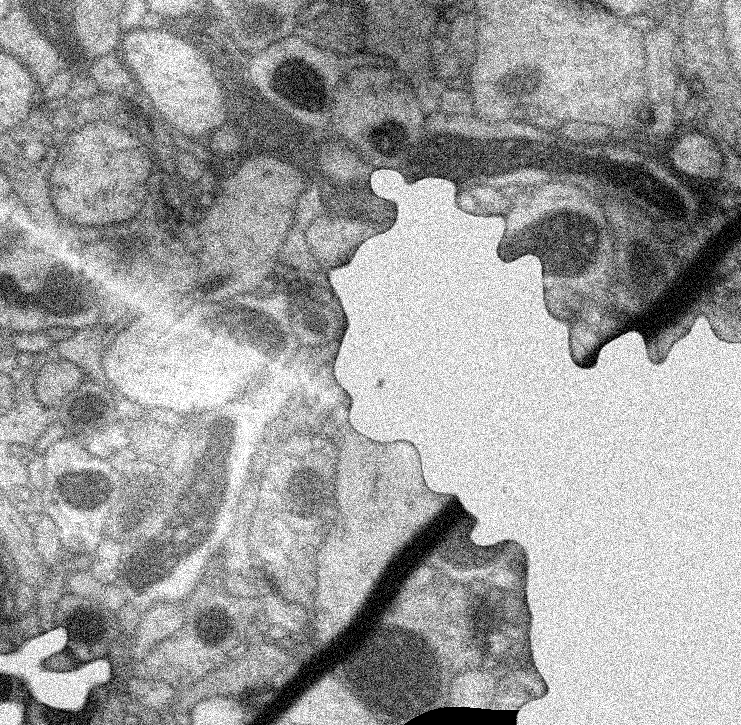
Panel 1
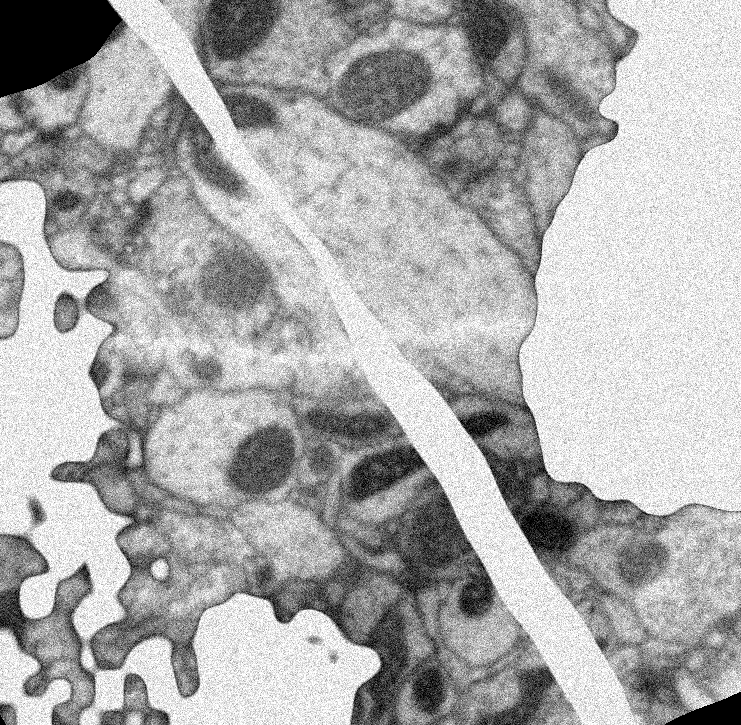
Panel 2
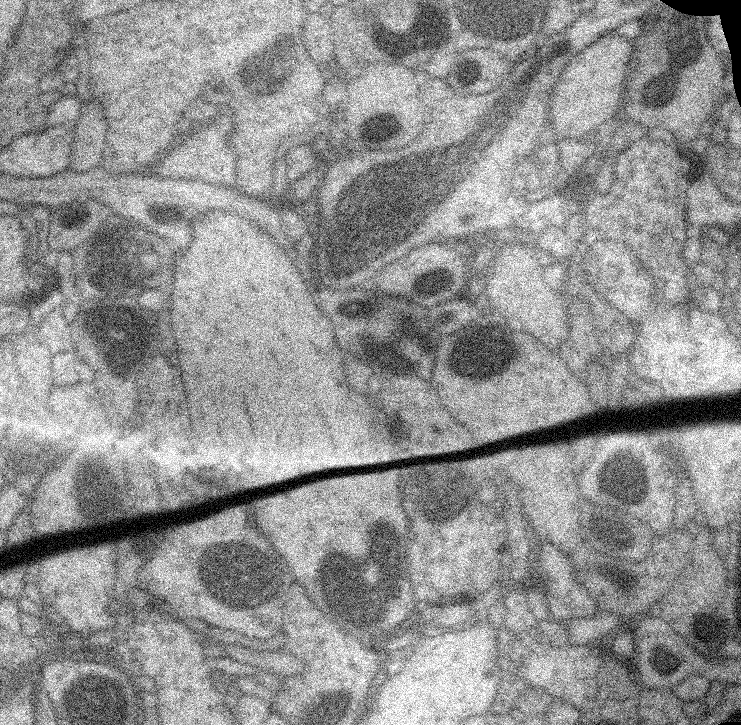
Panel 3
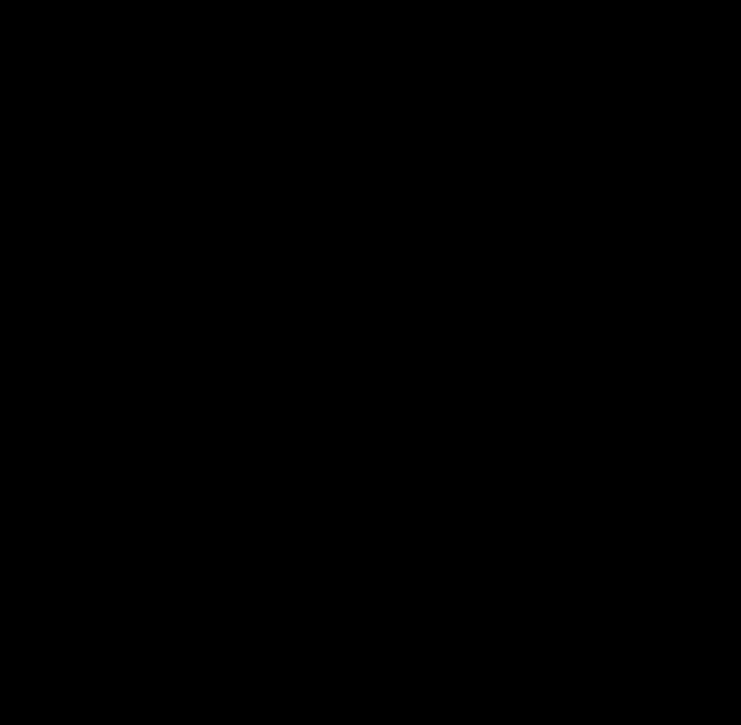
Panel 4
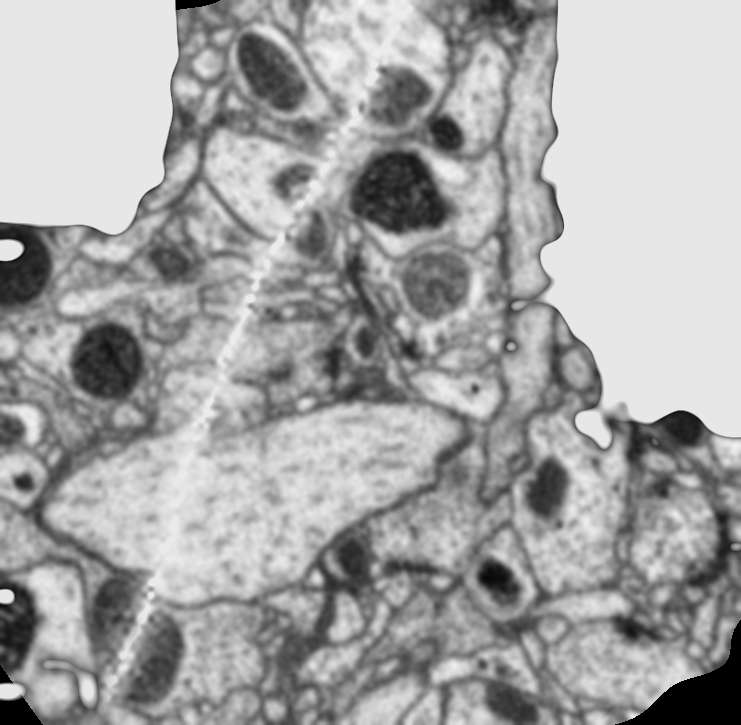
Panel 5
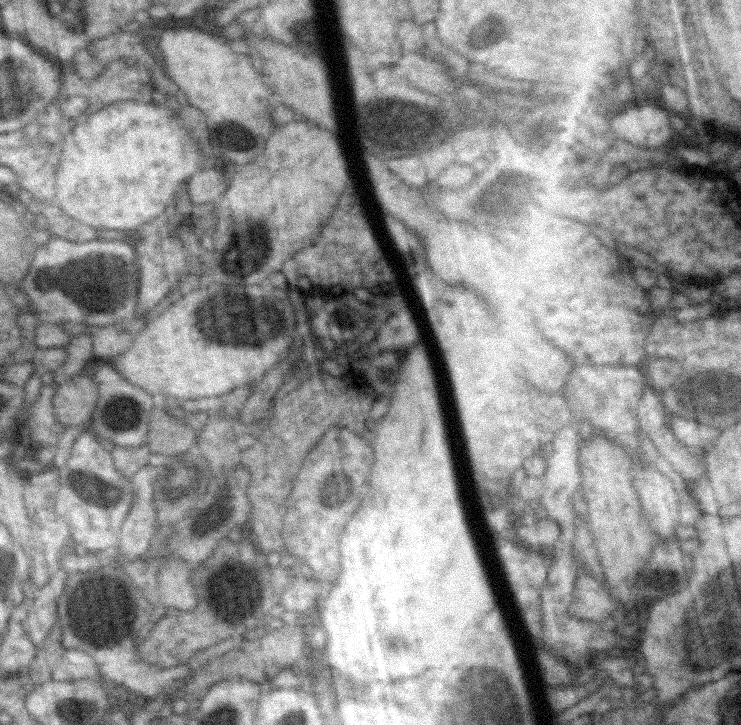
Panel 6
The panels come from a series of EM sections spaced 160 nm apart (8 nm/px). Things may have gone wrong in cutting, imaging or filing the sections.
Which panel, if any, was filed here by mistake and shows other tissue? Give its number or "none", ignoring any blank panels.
none

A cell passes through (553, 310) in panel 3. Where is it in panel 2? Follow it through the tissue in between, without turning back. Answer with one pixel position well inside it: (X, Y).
(297, 543)

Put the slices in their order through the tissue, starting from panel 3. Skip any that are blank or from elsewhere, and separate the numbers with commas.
3, 2, 1, 6, 5

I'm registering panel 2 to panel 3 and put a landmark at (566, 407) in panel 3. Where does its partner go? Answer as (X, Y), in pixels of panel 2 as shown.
(182, 460)

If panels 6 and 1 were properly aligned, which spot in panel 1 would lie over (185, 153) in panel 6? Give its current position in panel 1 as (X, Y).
(169, 159)

